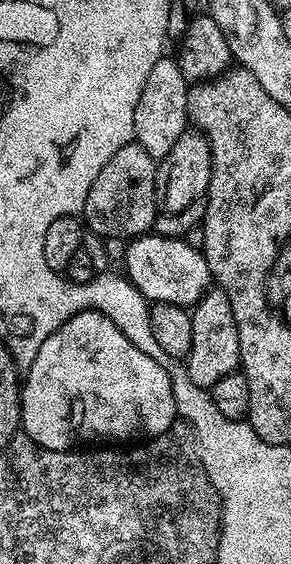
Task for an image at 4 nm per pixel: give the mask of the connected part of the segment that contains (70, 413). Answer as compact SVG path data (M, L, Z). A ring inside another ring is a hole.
M100 309L79 311L75 315L71 315L71 319L67 319L67 323L63 323L63 327L59 327L51 335L47 335L47 339L43 339L43 347L39 347L35 359L28 365L23 377L21 429L39 447L47 447L51 451L63 451L64 449L73 451L78 447L93 447L98 443L144 443L163 435L177 420L177 404L167 371L163 371L163 367L159 367L159 363L155 363L155 359L151 359L151 355L143 355L143 351L139 351L139 347L135 347L135 343L131 343L131 339L127 339L127 335L123 335L123 331L119 331L115 322L107 319L107 315Z

